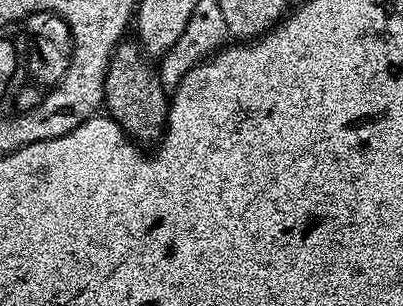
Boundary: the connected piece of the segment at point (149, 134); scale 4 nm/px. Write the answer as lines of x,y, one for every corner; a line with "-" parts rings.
121,41
114,49
105,73
103,106
106,114
140,145
159,144
168,126
169,96
160,80
160,72
153,60
136,41

